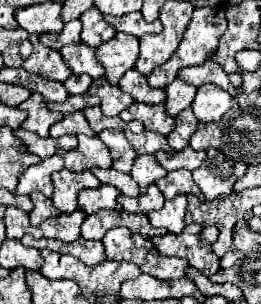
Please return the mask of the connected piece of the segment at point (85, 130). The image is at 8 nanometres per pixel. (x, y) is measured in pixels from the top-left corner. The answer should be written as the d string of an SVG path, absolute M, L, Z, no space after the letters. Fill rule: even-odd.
M83 113L65 115L63 121L59 121L59 123L55 123L55 125L51 127L51 137L55 137L55 139L61 137L61 135L67 135L67 133L71 133L71 135L83 133L83 135L95 137L95 131L89 127L89 123L87 123L87 119L85 119Z

